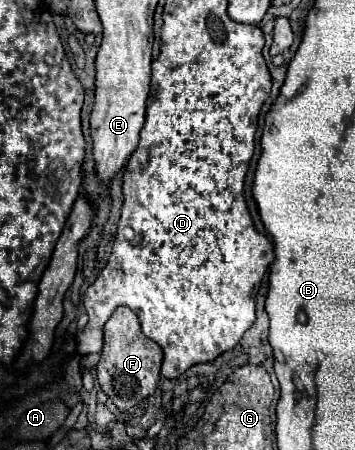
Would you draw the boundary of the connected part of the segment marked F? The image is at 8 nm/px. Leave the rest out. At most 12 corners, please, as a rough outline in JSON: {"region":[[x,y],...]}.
{"region":[[128,306],[104,326],[96,368],[120,410],[160,382],[162,348]]}

